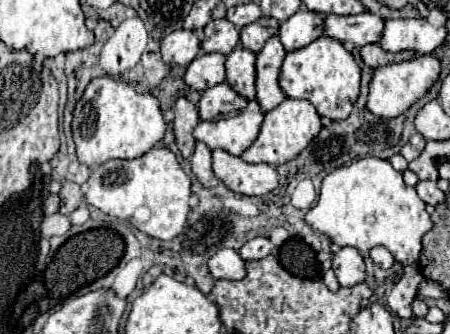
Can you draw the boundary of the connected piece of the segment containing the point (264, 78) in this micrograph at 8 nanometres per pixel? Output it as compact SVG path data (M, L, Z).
M272 36L266 46L258 52L258 60L256 60L256 100L260 102L264 112L274 110L280 102L286 100L286 94L282 92L280 84L278 84L278 76L280 76L280 66L282 60L286 56L286 50L280 42L278 36Z

